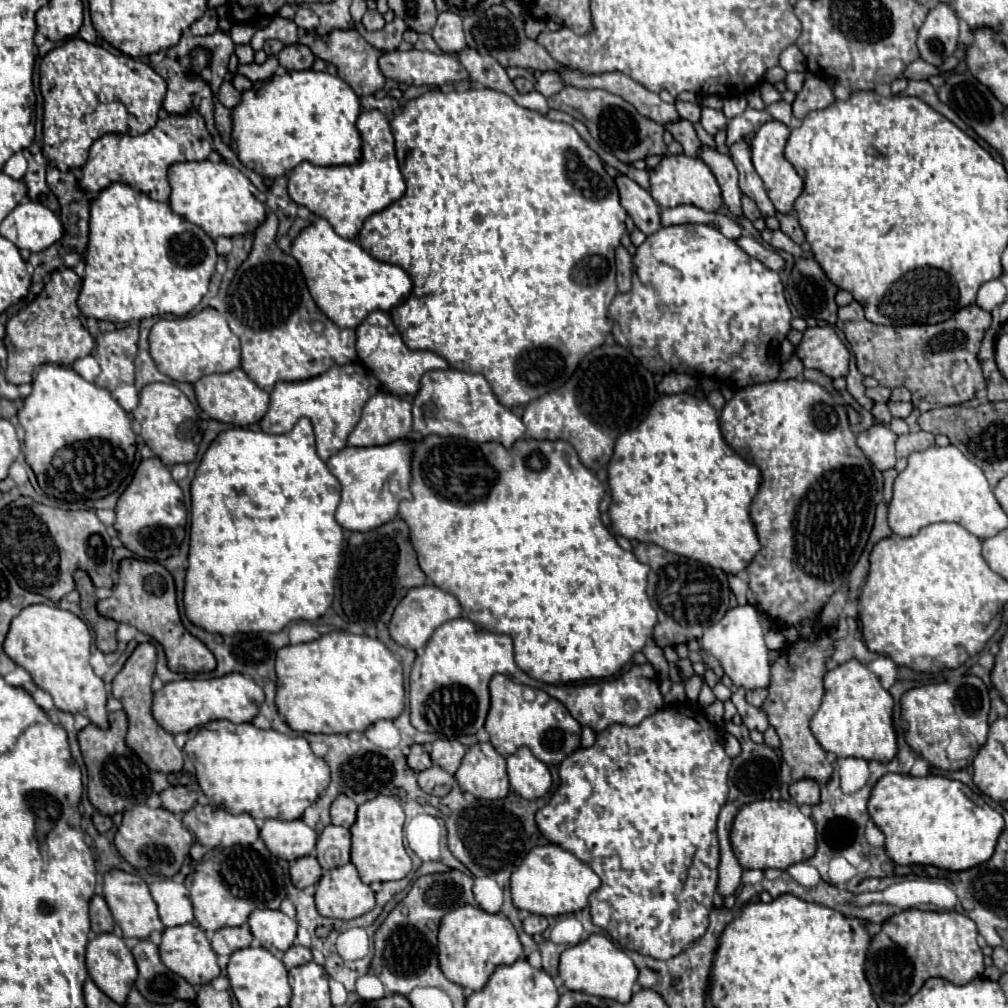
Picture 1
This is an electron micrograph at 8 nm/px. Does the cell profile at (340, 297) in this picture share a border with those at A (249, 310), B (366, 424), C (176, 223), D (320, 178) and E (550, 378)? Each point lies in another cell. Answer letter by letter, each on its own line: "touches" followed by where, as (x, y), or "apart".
A: touches (314, 300)
B: apart
C: apart
D: touches (334, 229)
E: touches (390, 264)

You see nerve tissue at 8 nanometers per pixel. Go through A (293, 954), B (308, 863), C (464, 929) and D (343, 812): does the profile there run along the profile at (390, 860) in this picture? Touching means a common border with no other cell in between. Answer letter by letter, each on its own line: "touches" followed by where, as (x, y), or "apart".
A: apart
B: apart
C: apart
D: touches (355, 818)

